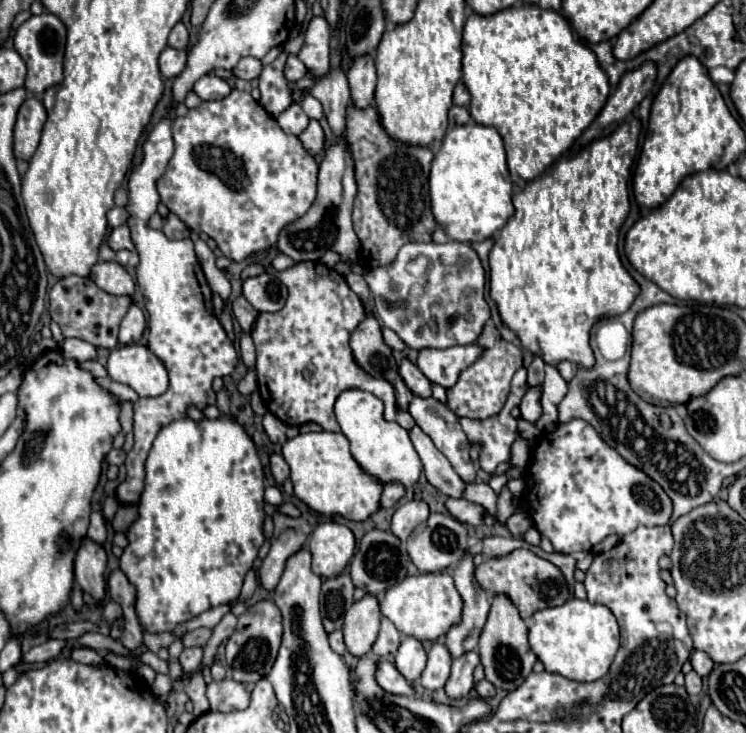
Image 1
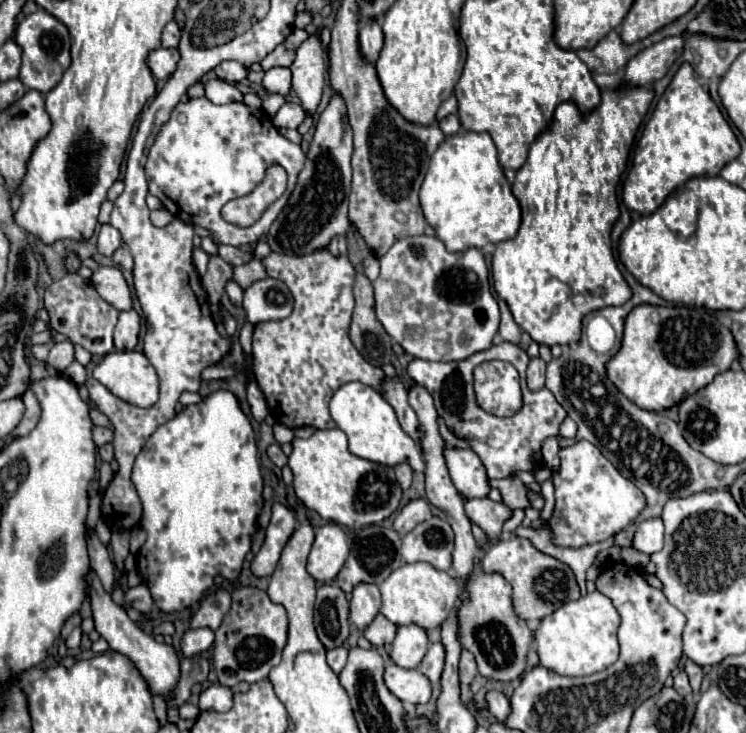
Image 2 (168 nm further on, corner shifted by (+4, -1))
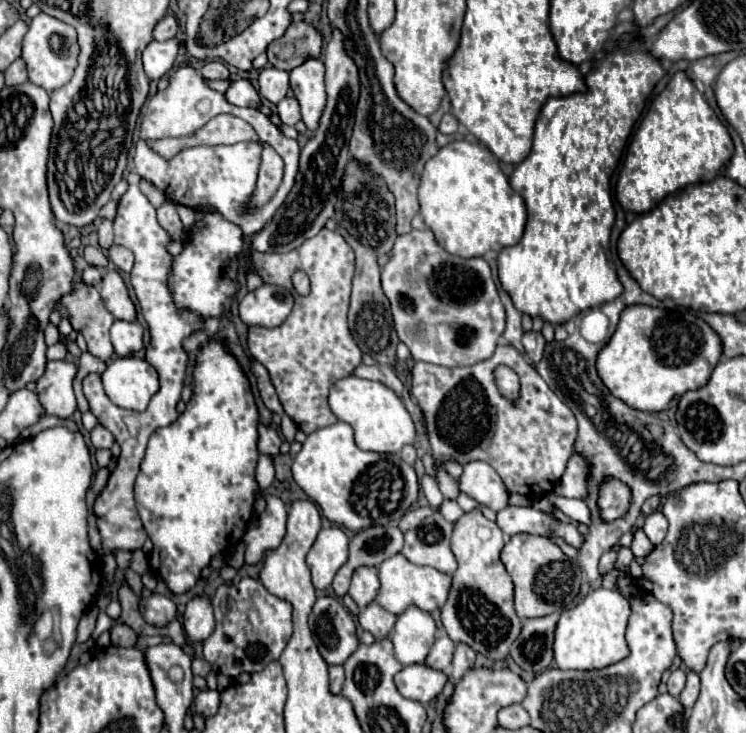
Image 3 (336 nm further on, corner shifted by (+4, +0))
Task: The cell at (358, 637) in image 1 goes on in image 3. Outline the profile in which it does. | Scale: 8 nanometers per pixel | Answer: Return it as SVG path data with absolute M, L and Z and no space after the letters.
M361 567L361 569L357 569L353 573L353 581L351 581L351 589L349 589L349 595L353 597L353 601L363 609L371 601L375 601L377 593L379 593L377 571L373 567Z

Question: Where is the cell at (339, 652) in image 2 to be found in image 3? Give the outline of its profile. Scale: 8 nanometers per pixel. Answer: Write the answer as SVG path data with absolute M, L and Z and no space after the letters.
M331 665L329 667L329 683L331 683L331 691L339 693L341 685L343 685L343 665Z

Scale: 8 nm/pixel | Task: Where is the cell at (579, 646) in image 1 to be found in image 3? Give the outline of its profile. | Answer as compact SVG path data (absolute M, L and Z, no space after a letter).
M603 587L591 591L579 605L563 611L557 621L555 641L553 641L553 657L555 657L557 669L591 671L591 669L603 669L621 661L625 655L629 655L627 643L625 643L625 627L627 627L629 615L631 615L629 601L619 591L615 589L609 591Z

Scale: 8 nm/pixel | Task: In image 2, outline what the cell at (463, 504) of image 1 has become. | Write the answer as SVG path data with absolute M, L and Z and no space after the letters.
M473 498L465 502L465 512L471 522L475 522L491 540L499 540L503 534L503 524L513 516L513 510L503 502L493 502L489 498Z

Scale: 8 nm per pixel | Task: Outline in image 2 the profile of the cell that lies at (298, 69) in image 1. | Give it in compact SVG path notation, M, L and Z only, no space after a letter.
M271 68L263 76L263 88L269 94L287 96L291 90L291 70L289 68Z

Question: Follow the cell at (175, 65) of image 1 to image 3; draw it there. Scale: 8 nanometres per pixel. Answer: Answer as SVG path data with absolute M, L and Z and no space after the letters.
M169 39L165 43L151 41L143 51L143 67L145 67L147 77L155 81L165 77L175 65L177 51L179 51L177 39Z

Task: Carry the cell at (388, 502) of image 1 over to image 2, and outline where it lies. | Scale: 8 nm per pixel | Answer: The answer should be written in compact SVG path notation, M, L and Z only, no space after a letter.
M397 464L395 466L395 474L397 474L397 480L399 480L401 488L407 490L411 486L411 474L413 474L413 470L409 468L409 464Z

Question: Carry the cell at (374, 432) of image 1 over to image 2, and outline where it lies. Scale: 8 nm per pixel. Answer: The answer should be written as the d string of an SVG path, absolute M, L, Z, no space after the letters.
M347 382L333 394L329 410L331 410L331 418L335 420L337 428L341 428L347 434L349 450L355 456L373 460L379 464L387 464L387 466L407 462L415 472L425 470L425 462L423 462L423 454L419 446L409 434L403 432L393 412L393 406L377 390L361 382Z

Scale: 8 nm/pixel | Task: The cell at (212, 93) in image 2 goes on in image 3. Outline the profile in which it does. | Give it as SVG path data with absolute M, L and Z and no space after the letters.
M247 79L231 81L229 89L223 95L231 105L237 105L237 107L253 107L253 109L257 109L261 105L257 91L253 89L253 85Z

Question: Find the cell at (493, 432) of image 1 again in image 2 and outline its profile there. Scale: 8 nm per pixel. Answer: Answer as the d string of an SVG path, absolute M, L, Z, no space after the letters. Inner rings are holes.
M501 342L491 346L489 350L477 352L461 362L427 362L427 360L411 360L407 366L409 376L417 386L423 386L435 400L435 408L439 418L443 418L445 426L457 436L469 442L469 448L481 458L487 468L489 478L509 478L515 472L533 472L541 466L541 446L549 436L559 436L559 426L565 420L567 412L555 400L555 396L547 390L529 390L526 383L529 356L525 350L511 342ZM485 360L505 360L517 368L520 386L523 393L523 406L511 418L489 416L475 400L473 390L473 368Z

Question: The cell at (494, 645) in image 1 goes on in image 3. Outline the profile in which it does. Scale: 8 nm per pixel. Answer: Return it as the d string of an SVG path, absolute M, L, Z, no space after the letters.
M469 511L455 523L451 549L459 567L453 573L449 599L441 609L441 621L451 641L465 643L473 651L493 661L509 657L509 649L521 633L521 619L513 609L513 581L499 559L501 547L501 529L495 521L485 519L479 511Z

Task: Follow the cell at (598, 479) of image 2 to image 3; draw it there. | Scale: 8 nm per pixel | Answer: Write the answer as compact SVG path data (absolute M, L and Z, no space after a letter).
M605 477L605 481L599 485L599 497L597 497L597 509L599 517L603 523L611 523L615 519L621 519L633 501L631 489L615 479L615 477Z

